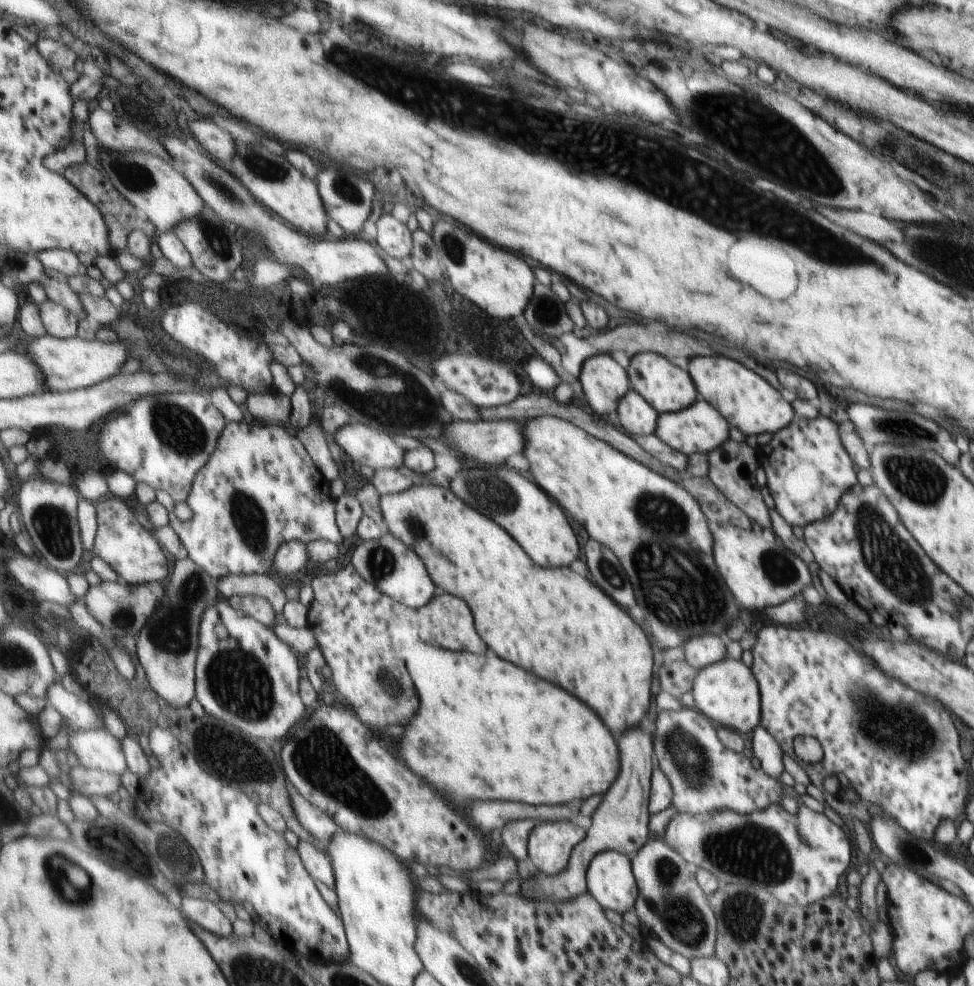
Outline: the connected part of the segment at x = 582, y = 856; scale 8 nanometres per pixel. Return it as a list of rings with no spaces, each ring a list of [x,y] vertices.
[[[633,730],[629,732],[629,736],[625,736],[625,740],[617,740],[617,744],[621,744],[621,780],[617,780],[617,784],[613,784],[613,788],[609,788],[609,792],[603,796],[601,804],[597,806],[597,810],[591,816],[591,825],[589,826],[588,836],[571,852],[571,861],[567,867],[560,872],[559,875],[548,875],[539,870],[534,871],[531,878],[520,879],[520,896],[527,900],[537,903],[569,903],[580,895],[585,895],[588,890],[586,886],[586,872],[591,860],[600,852],[617,851],[624,853],[624,856],[631,858],[640,850],[641,846],[647,840],[647,798],[649,798],[649,774],[651,774],[651,742],[647,738],[647,734]]]

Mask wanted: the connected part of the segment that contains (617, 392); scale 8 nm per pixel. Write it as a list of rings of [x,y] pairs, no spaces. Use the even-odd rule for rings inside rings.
[[[602,353],[587,359],[581,366],[579,382],[585,400],[597,414],[616,410],[618,400],[629,390],[628,376],[617,362]]]

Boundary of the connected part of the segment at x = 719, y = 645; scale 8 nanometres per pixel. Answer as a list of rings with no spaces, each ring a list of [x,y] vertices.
[[[716,634],[695,635],[683,644],[684,660],[698,672],[704,666],[717,662],[727,656],[726,639]]]

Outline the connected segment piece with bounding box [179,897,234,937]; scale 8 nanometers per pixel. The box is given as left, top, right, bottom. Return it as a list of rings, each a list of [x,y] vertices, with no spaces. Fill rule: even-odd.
[[[184,897],[179,901],[179,906],[183,906],[185,914],[197,924],[201,924],[205,930],[222,937],[230,937],[234,934],[231,920],[213,902],[207,899]]]

